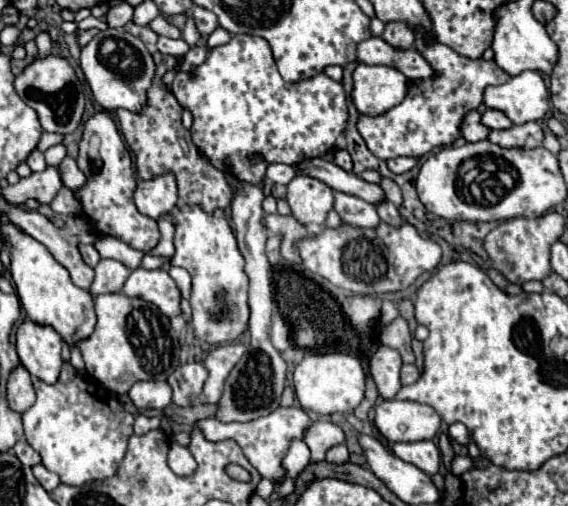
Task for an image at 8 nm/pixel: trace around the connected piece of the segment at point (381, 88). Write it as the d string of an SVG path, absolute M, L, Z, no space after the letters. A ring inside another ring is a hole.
M359 63L359 67L353 73L353 103L359 109L359 113L363 115L381 115L385 111L389 111L391 107L399 105L405 95L407 95L407 77L397 71L395 67L387 67L387 65L365 65Z

